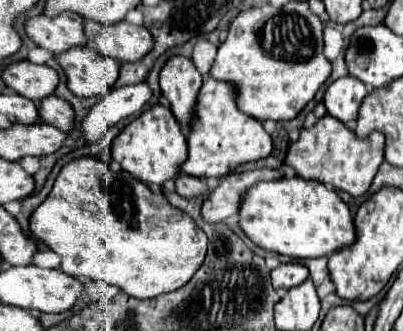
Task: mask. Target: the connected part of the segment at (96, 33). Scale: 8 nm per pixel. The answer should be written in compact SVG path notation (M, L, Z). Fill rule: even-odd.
M86 20L84 30L100 54L118 62L138 62L154 48L154 36L144 26L134 26L126 20L114 26Z

